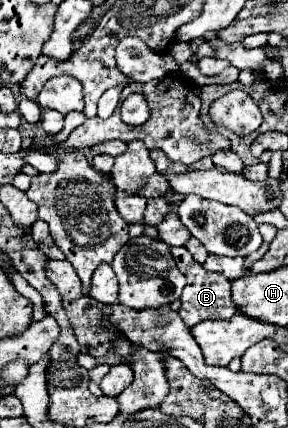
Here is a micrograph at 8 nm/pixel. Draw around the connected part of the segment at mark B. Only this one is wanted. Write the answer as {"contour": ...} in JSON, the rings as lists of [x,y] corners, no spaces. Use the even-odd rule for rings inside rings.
{"contour":[[[172,247],[172,255],[178,269],[188,281],[180,297],[180,315],[188,327],[194,327],[196,323],[206,321],[206,319],[230,319],[232,315],[236,315],[236,307],[230,299],[230,281],[226,277],[222,277],[220,273],[206,271],[200,263],[192,259],[186,247]]]}

